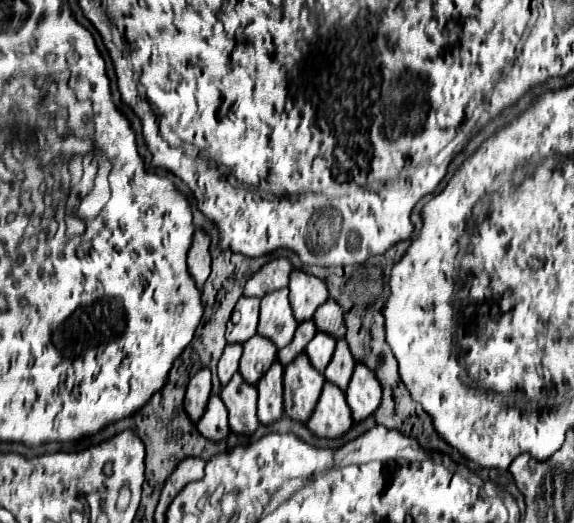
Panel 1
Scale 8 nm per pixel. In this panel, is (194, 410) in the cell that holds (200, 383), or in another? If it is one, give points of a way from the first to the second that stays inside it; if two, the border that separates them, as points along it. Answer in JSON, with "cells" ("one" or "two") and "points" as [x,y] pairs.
{"cells":"one","points":[[202,395]]}

